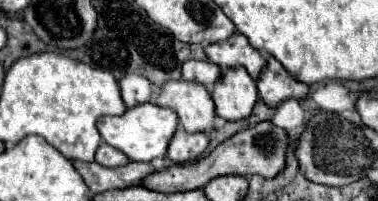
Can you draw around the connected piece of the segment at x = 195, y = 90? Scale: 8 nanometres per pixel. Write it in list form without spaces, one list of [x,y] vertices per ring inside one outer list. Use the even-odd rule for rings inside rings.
[[[169,80],[167,84],[163,84],[155,104],[175,110],[179,124],[187,132],[209,134],[213,128],[215,104],[203,84],[189,80]]]

